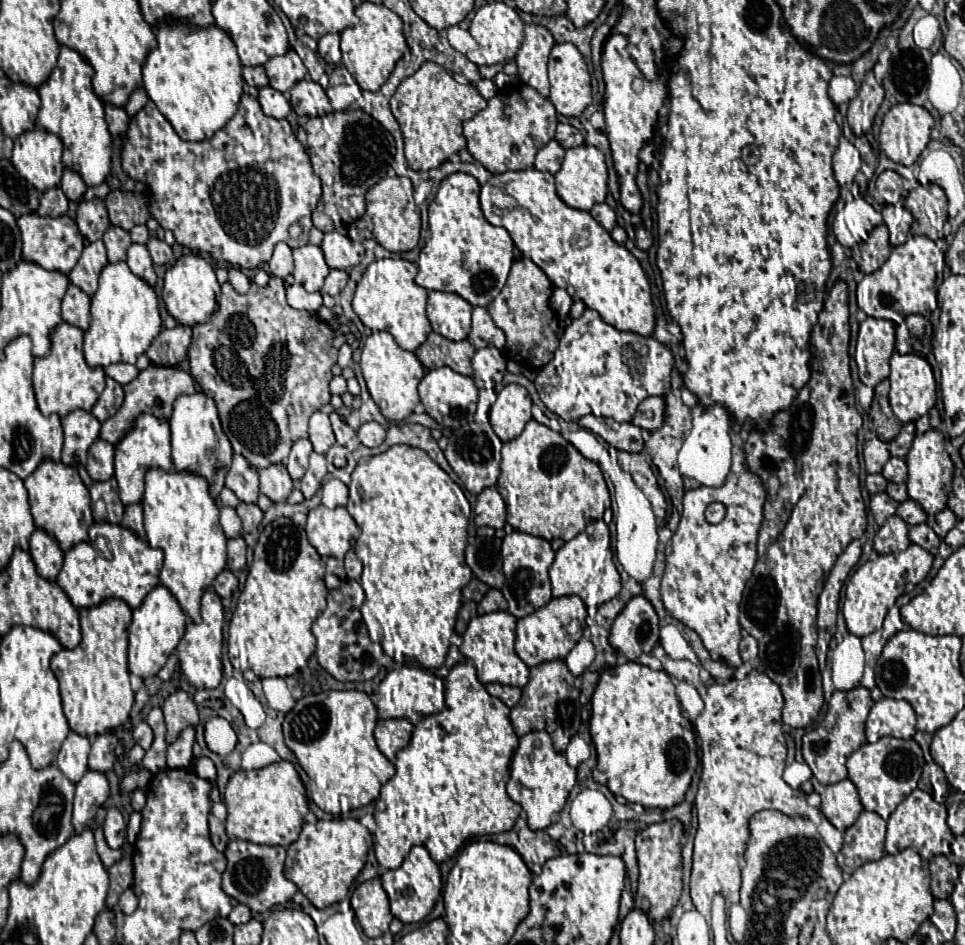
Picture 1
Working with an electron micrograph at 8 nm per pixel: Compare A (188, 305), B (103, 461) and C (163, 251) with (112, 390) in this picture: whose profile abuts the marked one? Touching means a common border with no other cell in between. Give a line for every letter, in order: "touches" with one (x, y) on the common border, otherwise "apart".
A: apart
B: apart
C: apart

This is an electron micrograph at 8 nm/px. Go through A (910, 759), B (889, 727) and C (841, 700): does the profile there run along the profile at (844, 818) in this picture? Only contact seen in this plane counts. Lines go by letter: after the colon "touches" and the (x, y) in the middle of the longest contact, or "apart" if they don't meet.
A: touches (857, 792)
B: apart
C: touches (836, 782)

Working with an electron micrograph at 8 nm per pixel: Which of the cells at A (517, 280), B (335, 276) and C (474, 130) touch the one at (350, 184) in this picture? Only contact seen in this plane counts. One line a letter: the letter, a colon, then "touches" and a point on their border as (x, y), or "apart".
A: apart
B: apart
C: apart

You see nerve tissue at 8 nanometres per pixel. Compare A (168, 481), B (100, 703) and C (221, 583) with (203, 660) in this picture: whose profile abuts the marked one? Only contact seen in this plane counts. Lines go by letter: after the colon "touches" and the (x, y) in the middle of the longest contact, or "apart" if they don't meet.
A: touches (199, 608)
B: apart
C: touches (216, 592)

